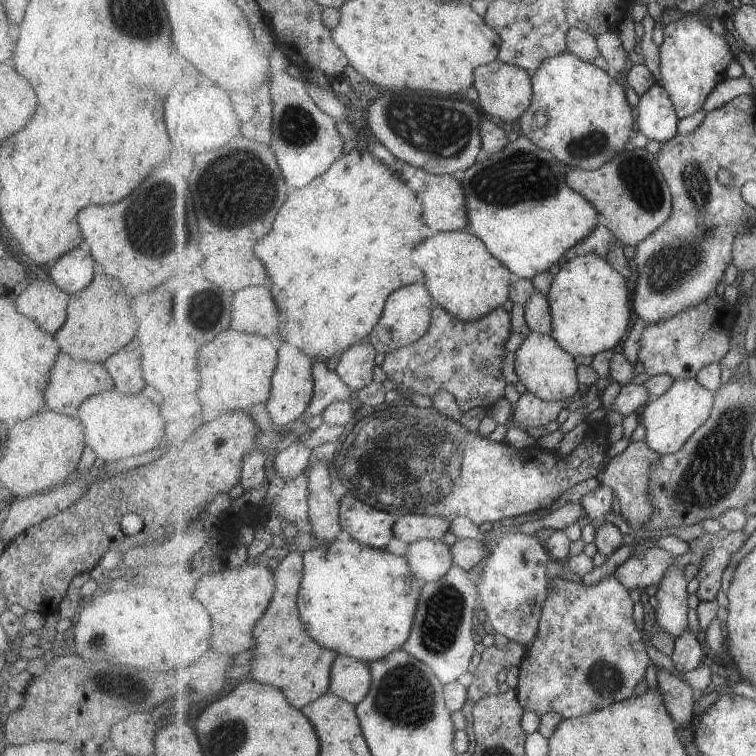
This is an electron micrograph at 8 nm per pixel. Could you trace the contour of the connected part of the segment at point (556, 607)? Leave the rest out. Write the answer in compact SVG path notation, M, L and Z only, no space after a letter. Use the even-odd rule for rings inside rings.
M616 573L593 586L569 582L559 577L551 582L540 621L539 635L527 649L519 667L518 700L525 711L531 711L538 716L555 712L567 719L590 714L634 696L637 684L645 679L645 672L651 660L638 623L638 604L631 600L629 590Z

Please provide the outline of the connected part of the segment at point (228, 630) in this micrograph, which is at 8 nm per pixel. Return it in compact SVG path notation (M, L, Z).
M258 563L255 566L243 564L237 568L218 567L219 574L205 576L197 586L195 596L207 606L213 616L213 638L211 646L221 654L239 654L257 646L255 626L259 618L265 615L274 600L276 592L276 574L266 565Z

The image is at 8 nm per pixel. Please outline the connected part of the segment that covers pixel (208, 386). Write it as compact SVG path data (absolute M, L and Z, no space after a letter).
M227 330L199 352L199 370L203 372L201 400L217 410L249 410L270 400L272 380L278 368L279 342L261 334Z

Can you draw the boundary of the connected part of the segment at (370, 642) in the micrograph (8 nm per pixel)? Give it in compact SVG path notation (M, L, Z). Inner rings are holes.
M346 536L345 538L337 539L337 542L332 542L331 544L325 543L323 546L319 546L319 548L311 548L304 554L304 564L304 578L302 591L299 592L298 606L302 622L306 624L307 632L317 644L335 650L338 655L351 656L351 658L355 658L355 660L361 660L370 664L371 662L386 658L394 651L402 649L403 644L407 643L407 640L411 637L412 628L414 627L415 614L418 611L419 596L421 596L423 586L426 582L415 578L415 574L411 570L410 562L407 561L405 555L395 556L395 554L391 554L391 552L387 552L385 549L372 548L371 546L367 546Z

